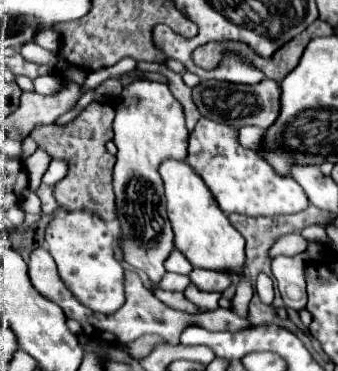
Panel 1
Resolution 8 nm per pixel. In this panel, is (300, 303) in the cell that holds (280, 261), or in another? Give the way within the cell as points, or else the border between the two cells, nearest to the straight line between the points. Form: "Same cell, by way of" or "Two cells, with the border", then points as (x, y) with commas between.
Same cell, by way of (302, 287), (302, 301)

